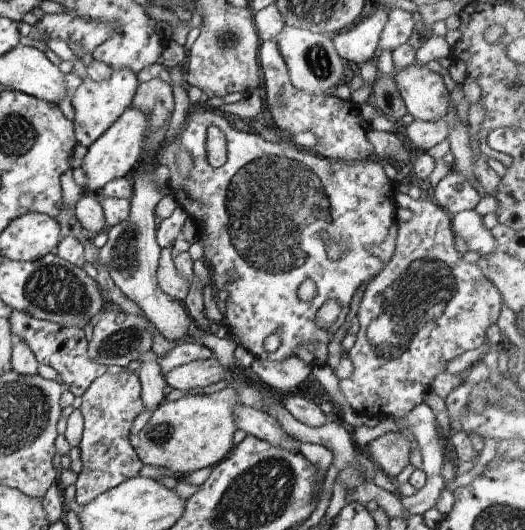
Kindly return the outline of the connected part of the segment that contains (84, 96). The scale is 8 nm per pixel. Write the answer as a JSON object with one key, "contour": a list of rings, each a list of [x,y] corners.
{"contour":[[[129,68],[112,69],[110,76],[103,81],[93,81],[90,77],[83,79],[83,83],[71,92],[76,142],[81,147],[91,147],[126,109],[131,108],[139,86],[138,74]]]}

